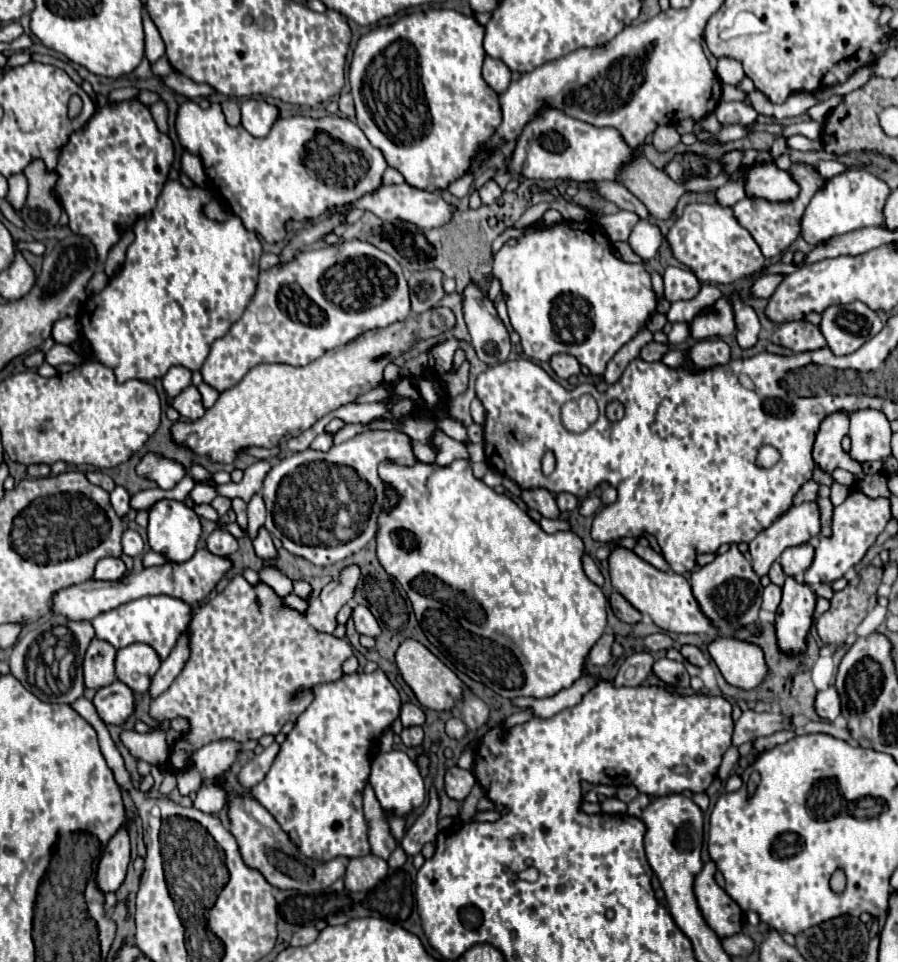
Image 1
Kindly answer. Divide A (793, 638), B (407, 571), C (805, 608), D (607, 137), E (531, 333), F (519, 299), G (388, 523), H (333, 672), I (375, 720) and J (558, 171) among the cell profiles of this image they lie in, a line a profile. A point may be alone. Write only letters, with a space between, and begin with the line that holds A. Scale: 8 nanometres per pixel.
A C
B G
D J
E F
H
I

